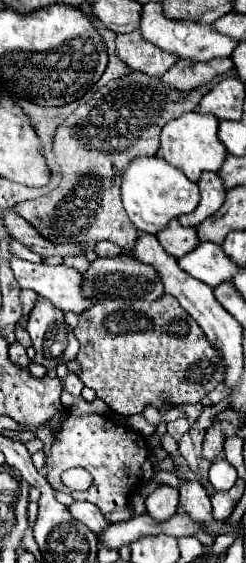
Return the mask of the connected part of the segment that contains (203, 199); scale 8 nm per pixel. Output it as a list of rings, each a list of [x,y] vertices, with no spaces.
[[[204,171],[204,175],[198,181],[198,187],[200,187],[200,203],[198,203],[198,207],[194,209],[194,213],[188,213],[188,215],[178,217],[178,221],[184,227],[196,227],[206,217],[214,215],[222,207],[222,203],[224,203],[226,191],[222,187],[222,181],[220,181],[218,173]]]

